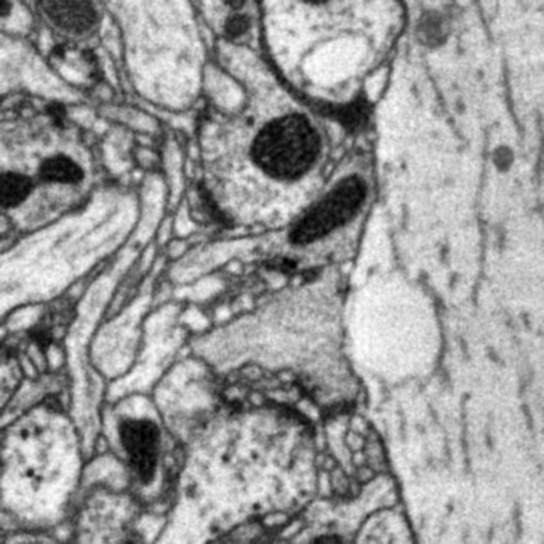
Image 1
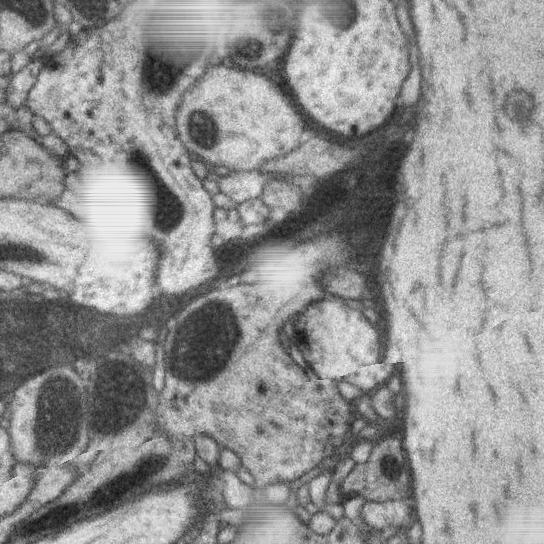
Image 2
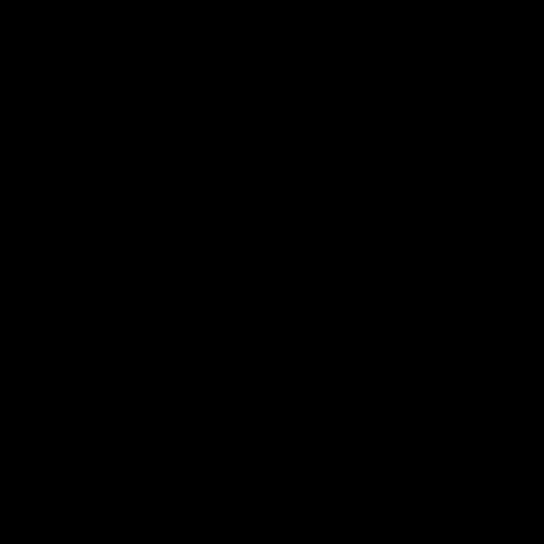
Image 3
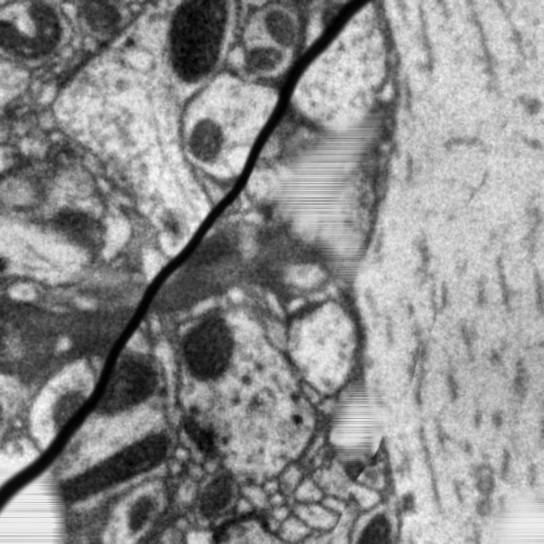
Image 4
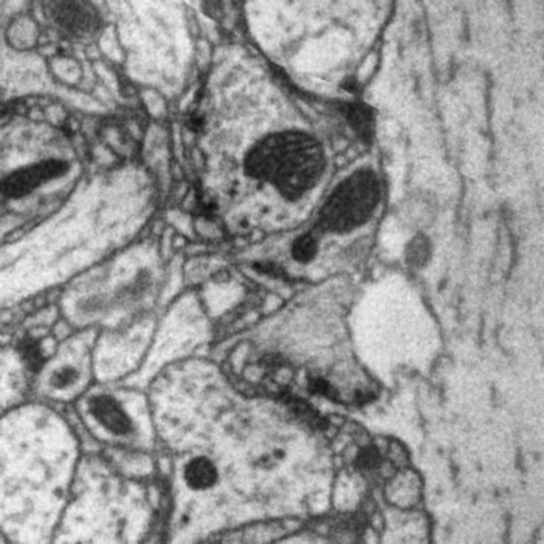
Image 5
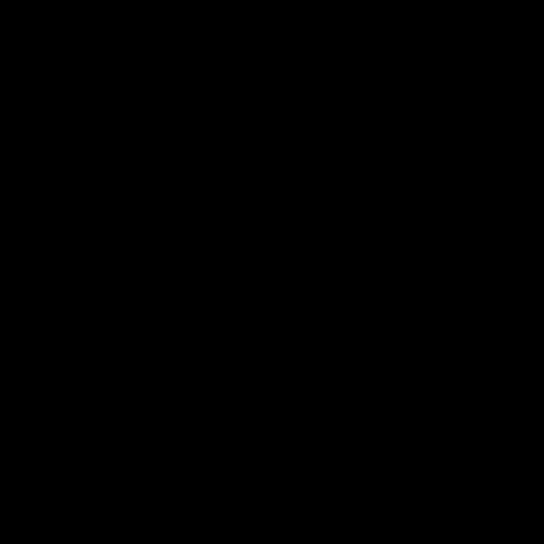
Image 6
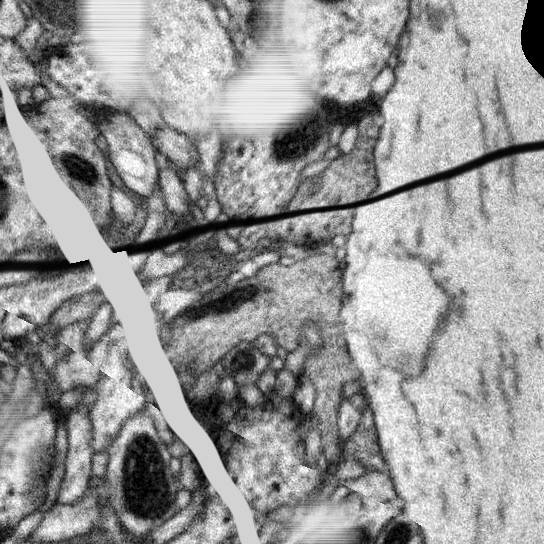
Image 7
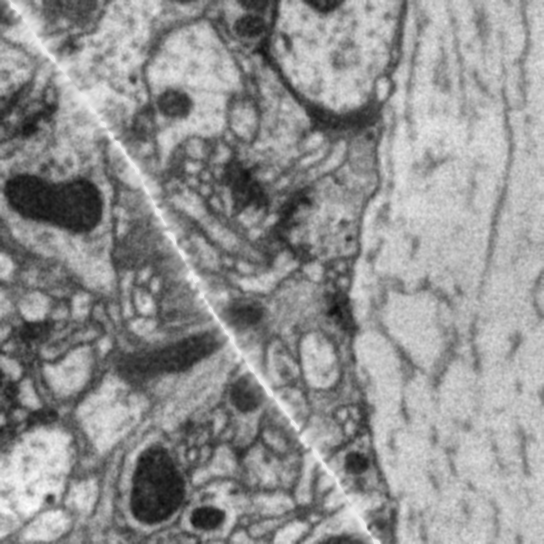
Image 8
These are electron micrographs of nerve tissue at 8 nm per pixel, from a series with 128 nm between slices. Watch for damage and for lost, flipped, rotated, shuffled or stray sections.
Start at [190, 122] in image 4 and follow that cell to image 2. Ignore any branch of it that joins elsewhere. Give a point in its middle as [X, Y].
[237, 121]

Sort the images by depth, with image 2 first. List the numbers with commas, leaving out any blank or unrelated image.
2, 4, 8, 7, 1, 5

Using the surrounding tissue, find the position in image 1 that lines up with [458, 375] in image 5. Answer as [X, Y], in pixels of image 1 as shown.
[454, 362]

